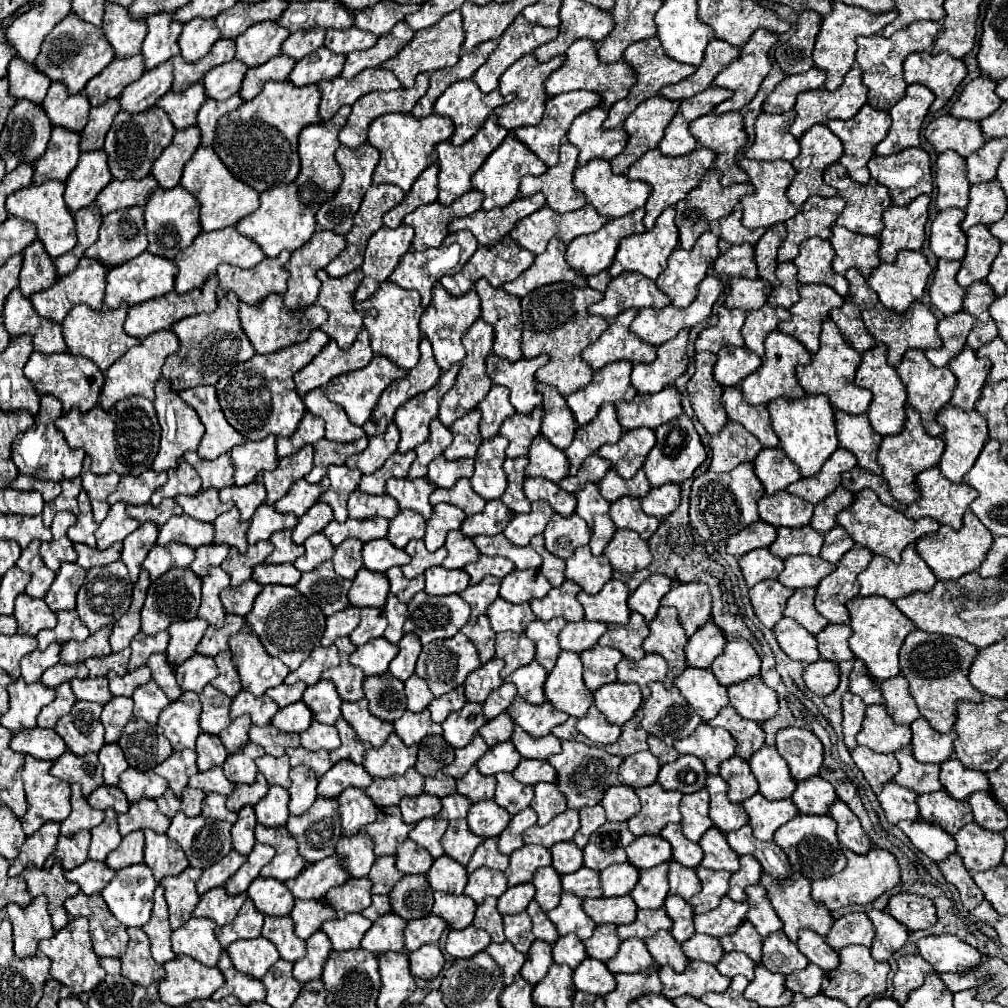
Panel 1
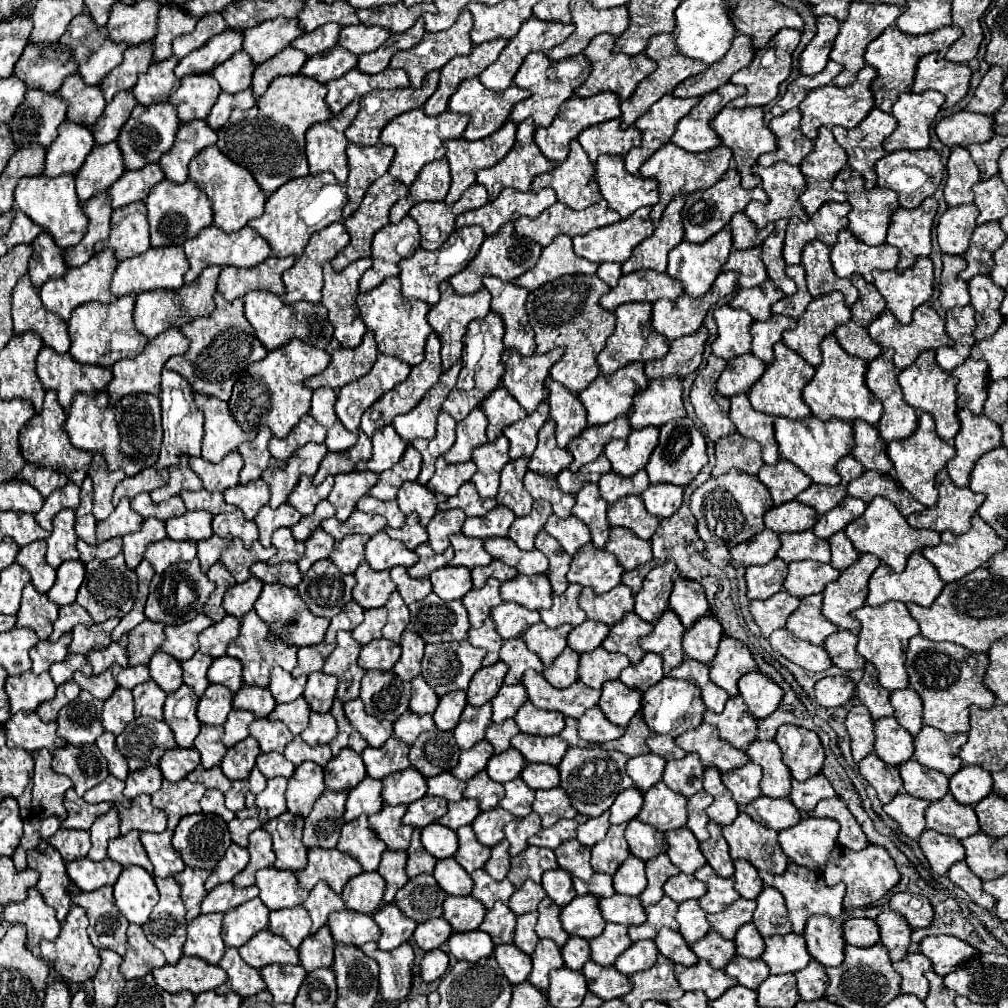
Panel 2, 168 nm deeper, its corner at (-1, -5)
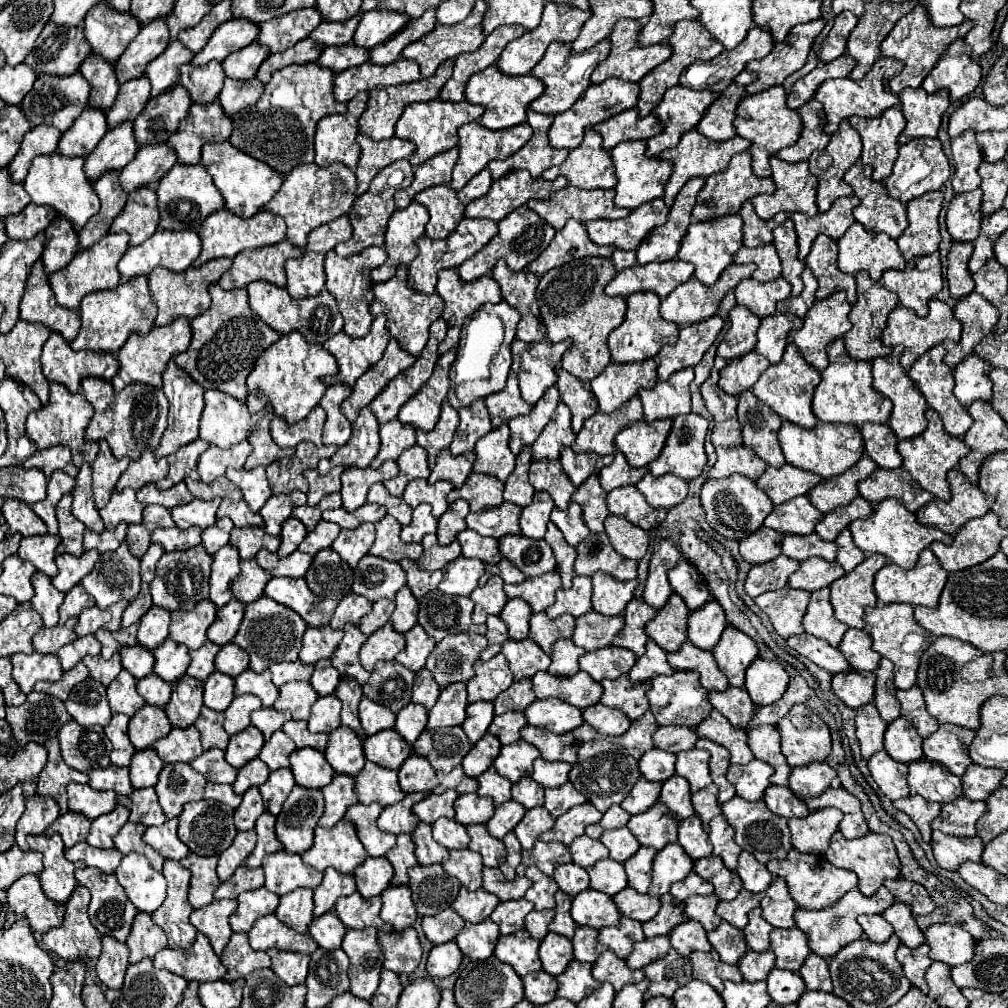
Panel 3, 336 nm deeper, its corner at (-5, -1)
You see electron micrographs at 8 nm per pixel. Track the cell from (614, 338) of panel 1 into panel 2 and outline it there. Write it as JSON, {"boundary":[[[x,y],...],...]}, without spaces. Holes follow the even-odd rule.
{"boundary":[[[630,302],[616,308],[616,330],[608,338],[604,350],[598,354],[598,366],[602,374],[612,374],[618,368],[626,366],[628,362],[648,362],[648,360],[660,360],[668,352],[668,342],[664,336],[654,332],[650,324],[650,302]],[[644,332],[644,334],[642,334]]]}

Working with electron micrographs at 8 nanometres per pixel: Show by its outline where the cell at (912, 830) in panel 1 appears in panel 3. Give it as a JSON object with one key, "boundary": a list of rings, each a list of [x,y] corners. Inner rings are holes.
{"boundary":[[[934,830],[932,834],[932,850],[938,864],[946,870],[958,870],[964,862],[980,862],[984,844],[978,836],[974,838],[956,838],[944,832]]]}

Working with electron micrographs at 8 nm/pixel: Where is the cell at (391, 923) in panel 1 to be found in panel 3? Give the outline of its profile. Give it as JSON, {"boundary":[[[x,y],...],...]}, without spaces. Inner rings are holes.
{"boundary":[[[388,886],[382,892],[382,920],[390,922],[394,930],[404,930],[414,926],[418,914],[412,902],[412,892],[408,886]]]}

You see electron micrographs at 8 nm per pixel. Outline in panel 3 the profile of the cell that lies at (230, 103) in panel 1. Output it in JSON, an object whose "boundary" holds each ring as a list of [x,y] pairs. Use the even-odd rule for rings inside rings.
{"boundary":[[[226,78],[224,88],[218,98],[224,106],[224,112],[228,116],[232,116],[242,108],[252,106],[262,96],[262,92],[264,92],[264,84],[258,78],[250,78],[246,82],[238,82],[238,80],[234,82],[234,80]]]}

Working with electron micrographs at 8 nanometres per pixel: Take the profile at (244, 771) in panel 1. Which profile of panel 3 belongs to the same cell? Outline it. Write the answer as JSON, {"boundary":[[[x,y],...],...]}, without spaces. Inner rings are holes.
{"boundary":[[[248,726],[246,730],[230,736],[226,748],[226,762],[234,768],[242,768],[246,762],[254,760],[260,754],[262,746],[264,746],[262,732],[254,726]]]}

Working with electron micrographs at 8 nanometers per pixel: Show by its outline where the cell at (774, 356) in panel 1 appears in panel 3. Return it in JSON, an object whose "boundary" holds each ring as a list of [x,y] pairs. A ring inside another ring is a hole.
{"boundary":[[[788,344],[784,350],[784,358],[778,364],[772,364],[768,370],[762,372],[762,376],[754,384],[752,392],[756,398],[760,398],[764,404],[768,404],[784,420],[794,422],[802,428],[814,428],[818,418],[812,412],[812,394],[814,394],[814,388],[818,382],[820,382],[820,372],[802,358],[802,354],[798,352],[798,348],[794,344]]]}

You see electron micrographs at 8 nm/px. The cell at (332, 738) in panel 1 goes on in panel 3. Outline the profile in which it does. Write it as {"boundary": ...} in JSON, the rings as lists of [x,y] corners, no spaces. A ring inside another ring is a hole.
{"boundary":[[[320,696],[314,702],[314,708],[308,718],[310,732],[326,732],[330,734],[334,728],[340,726],[340,704],[338,698],[332,696]]]}

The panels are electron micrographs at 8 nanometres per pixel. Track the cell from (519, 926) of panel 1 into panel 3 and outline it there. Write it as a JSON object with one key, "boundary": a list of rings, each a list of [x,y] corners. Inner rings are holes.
{"boundary":[[[532,910],[526,916],[526,930],[532,934],[532,938],[542,940],[548,934],[548,924],[554,920],[554,910]]]}

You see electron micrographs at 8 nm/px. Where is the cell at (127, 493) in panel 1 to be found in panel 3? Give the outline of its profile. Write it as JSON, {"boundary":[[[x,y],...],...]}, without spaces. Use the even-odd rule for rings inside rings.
{"boundary":[[[142,452],[142,456],[138,460],[132,460],[130,466],[126,468],[126,472],[120,476],[120,480],[116,482],[116,490],[122,492],[124,488],[142,488],[148,482],[158,482],[168,474],[169,463],[167,458],[154,458],[152,452]]]}

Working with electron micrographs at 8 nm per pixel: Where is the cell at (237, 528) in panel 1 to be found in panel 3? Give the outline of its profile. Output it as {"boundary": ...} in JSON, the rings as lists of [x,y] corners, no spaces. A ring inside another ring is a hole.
{"boundary":[[[222,500],[218,508],[218,518],[228,516],[236,526],[262,526],[264,520],[258,512],[250,512],[248,504],[244,500],[232,502],[232,500]]]}

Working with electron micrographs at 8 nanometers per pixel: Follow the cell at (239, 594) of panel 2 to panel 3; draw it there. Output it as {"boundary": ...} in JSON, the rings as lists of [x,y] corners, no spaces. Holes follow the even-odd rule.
{"boundary":[[[254,558],[252,560],[242,560],[240,568],[242,568],[240,574],[232,582],[232,594],[240,602],[250,604],[264,594],[264,588],[266,588],[266,584],[272,576],[270,576],[270,572],[258,568]]]}

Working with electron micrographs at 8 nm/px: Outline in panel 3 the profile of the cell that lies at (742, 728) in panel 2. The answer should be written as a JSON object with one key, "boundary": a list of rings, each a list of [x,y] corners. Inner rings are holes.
{"boundary":[[[726,688],[722,692],[708,694],[710,704],[736,728],[746,728],[752,718],[754,704],[746,692],[746,688]]]}

